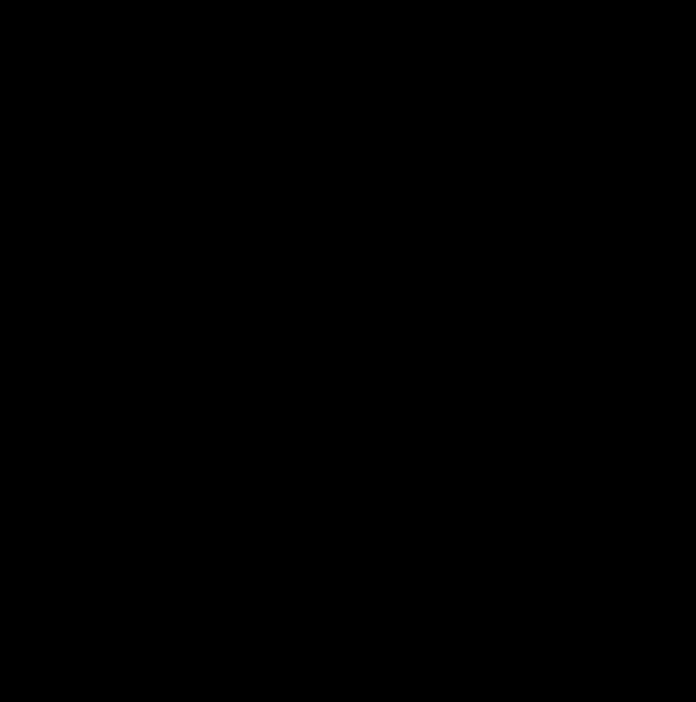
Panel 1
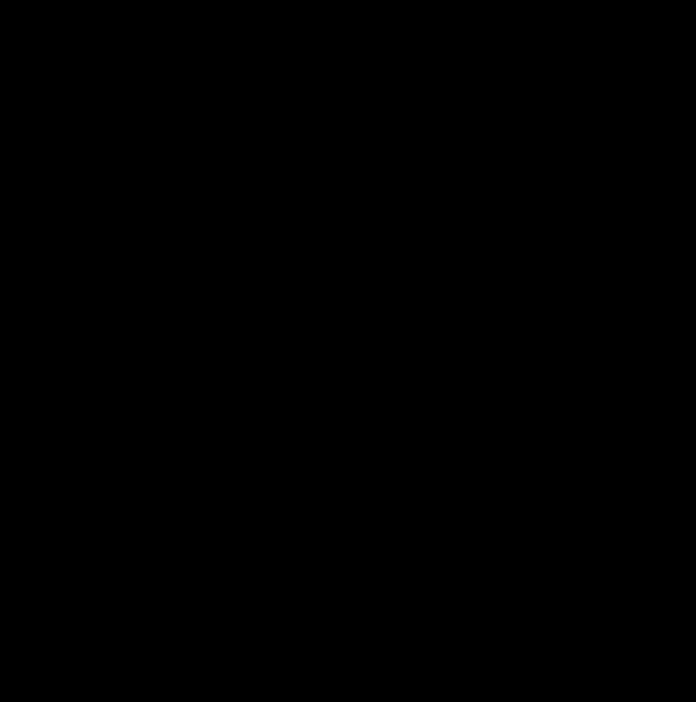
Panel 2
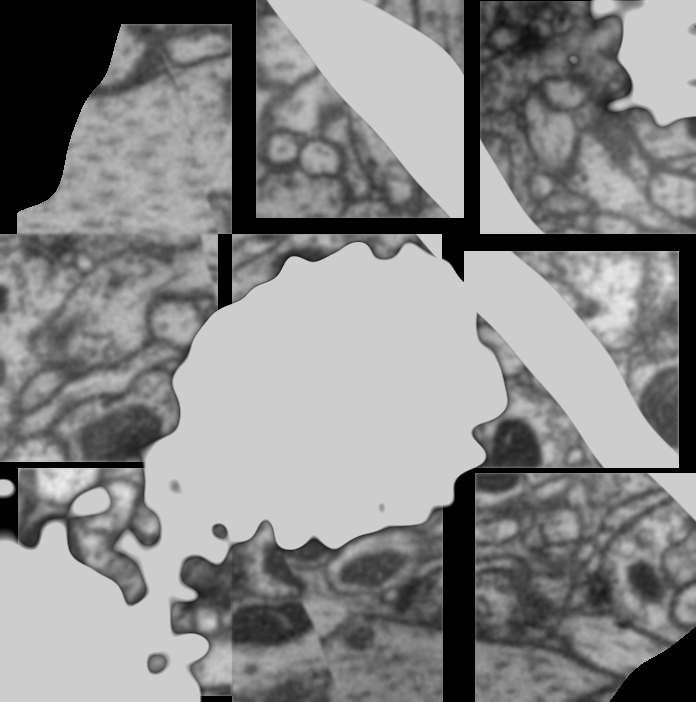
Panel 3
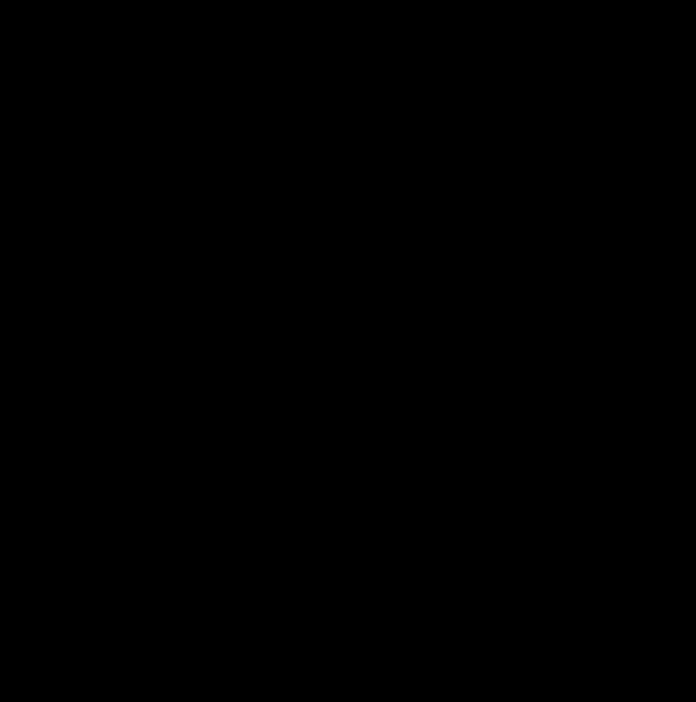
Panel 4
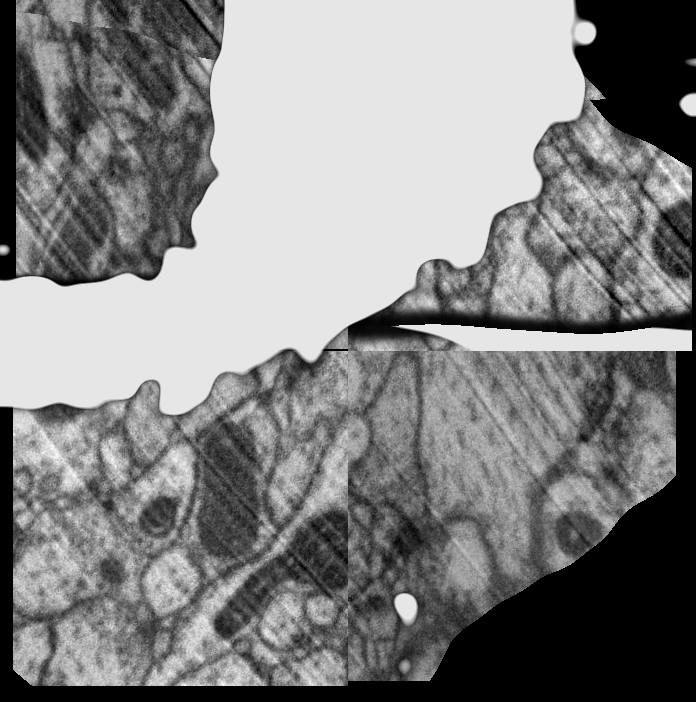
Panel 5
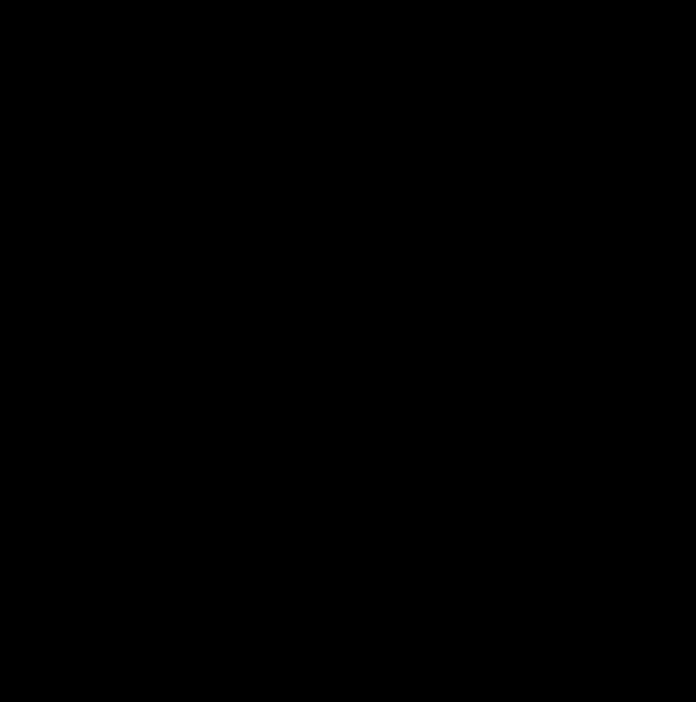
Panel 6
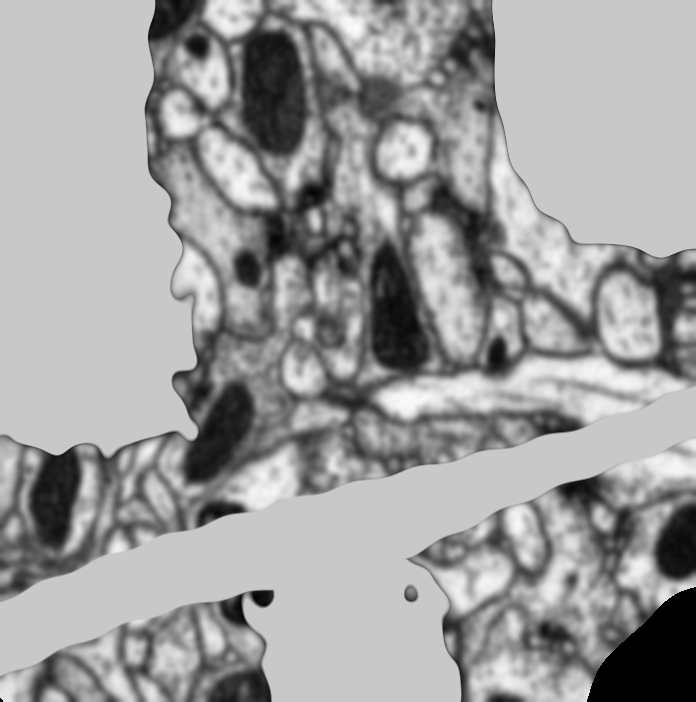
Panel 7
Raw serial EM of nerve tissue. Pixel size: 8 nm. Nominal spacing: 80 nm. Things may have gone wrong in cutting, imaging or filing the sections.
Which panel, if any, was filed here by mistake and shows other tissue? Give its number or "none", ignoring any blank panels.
none

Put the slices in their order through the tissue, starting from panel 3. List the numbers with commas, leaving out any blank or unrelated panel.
3, 7, 5

